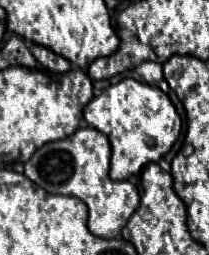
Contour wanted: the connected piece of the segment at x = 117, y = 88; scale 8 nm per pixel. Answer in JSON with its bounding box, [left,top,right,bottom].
[84,79,182,179]

